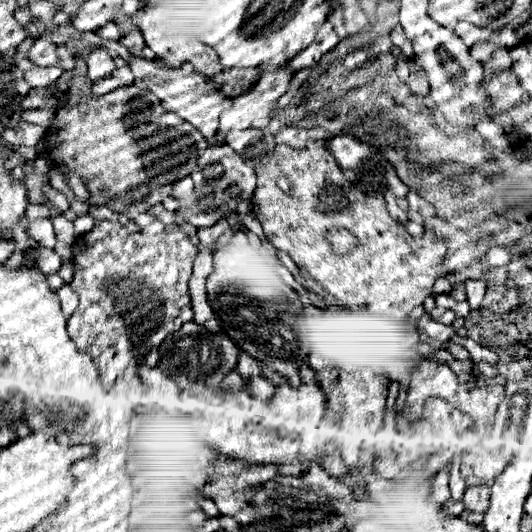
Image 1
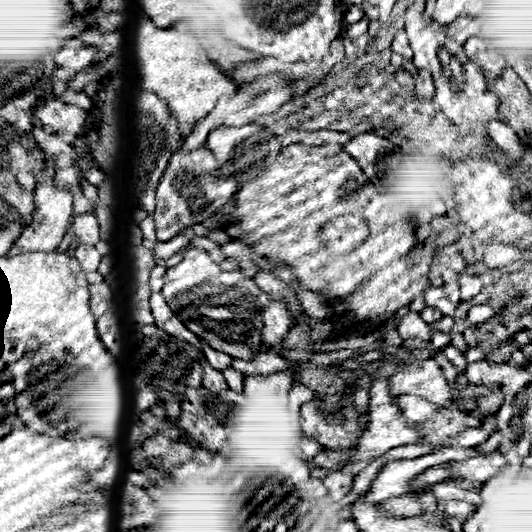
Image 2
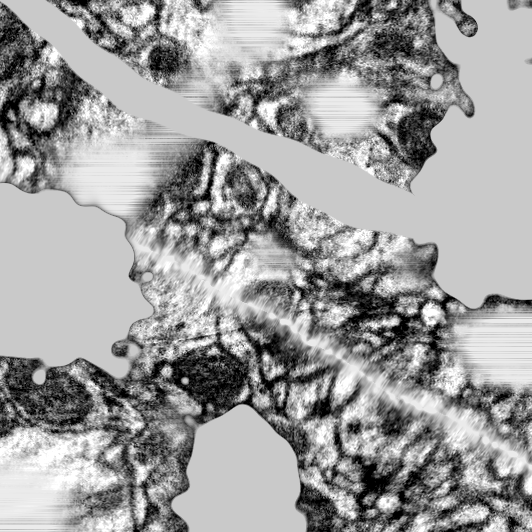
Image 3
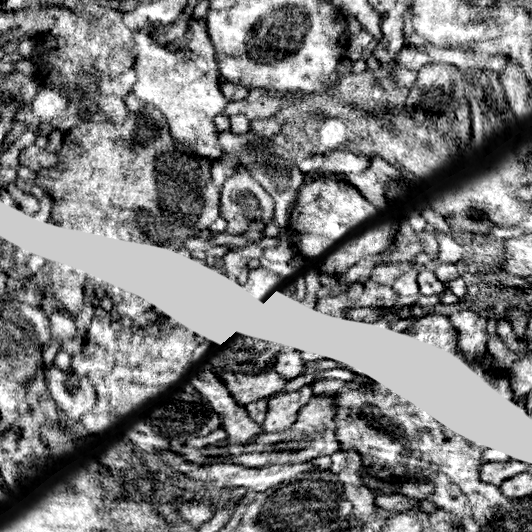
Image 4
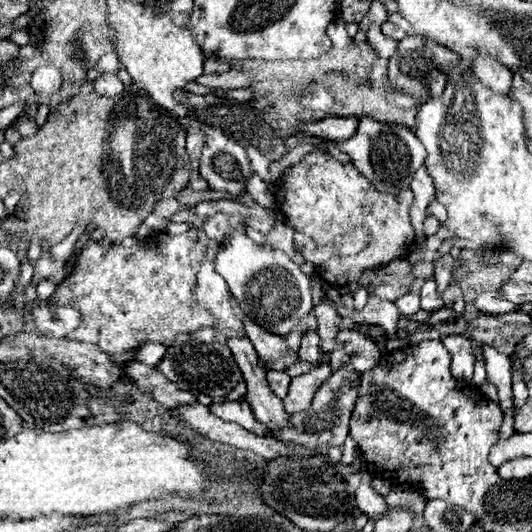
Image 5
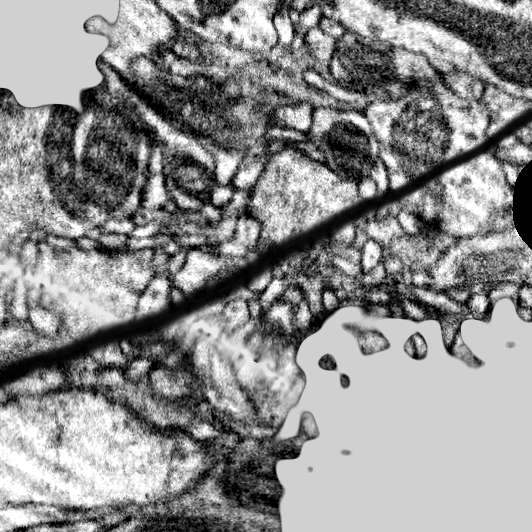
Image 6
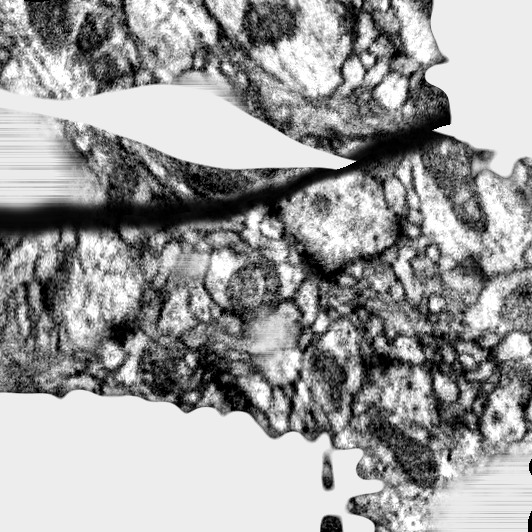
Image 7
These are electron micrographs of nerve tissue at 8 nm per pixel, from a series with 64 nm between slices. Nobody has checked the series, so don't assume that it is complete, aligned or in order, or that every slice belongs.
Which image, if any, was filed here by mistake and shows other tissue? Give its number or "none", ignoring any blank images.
none

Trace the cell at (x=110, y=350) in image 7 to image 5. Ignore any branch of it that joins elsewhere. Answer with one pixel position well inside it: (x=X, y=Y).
(x=151, y=354)

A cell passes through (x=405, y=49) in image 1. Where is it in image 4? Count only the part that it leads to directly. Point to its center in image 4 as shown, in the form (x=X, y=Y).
(x=409, y=58)

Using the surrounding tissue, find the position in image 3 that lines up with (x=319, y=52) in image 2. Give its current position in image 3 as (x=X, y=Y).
(x=338, y=22)

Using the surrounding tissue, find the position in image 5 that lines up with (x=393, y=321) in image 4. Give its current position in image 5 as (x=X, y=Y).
(x=389, y=339)

